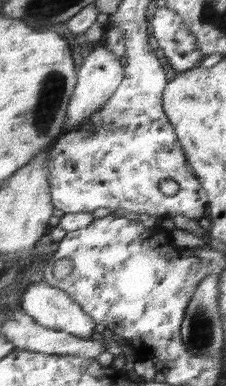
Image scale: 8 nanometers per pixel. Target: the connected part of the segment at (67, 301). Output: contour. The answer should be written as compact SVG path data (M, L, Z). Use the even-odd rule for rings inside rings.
M34 283L22 295L25 313L44 327L64 330L82 338L91 338L98 321L64 289L48 283Z

